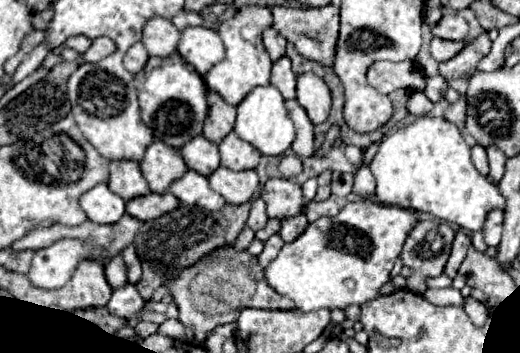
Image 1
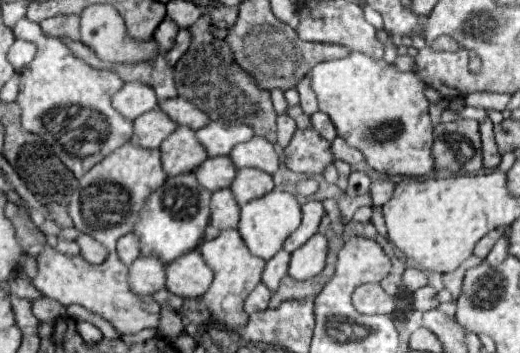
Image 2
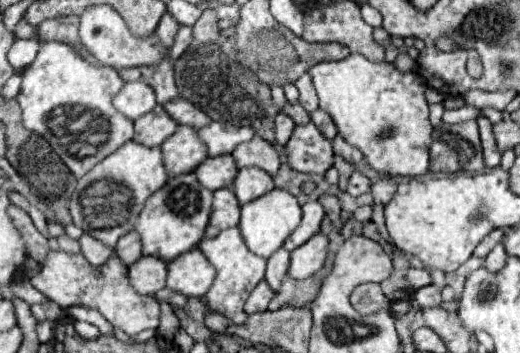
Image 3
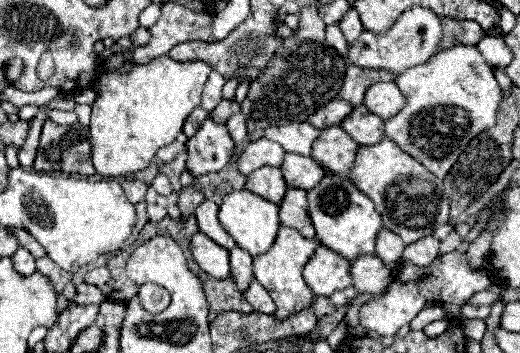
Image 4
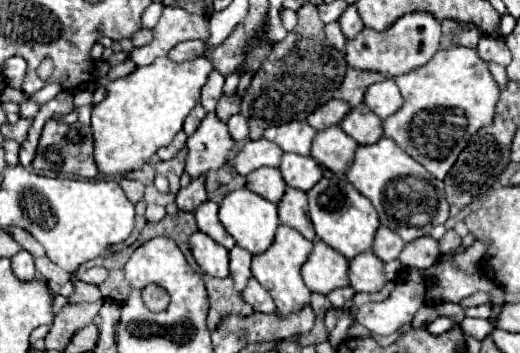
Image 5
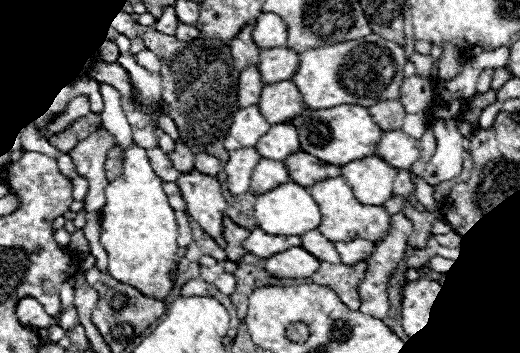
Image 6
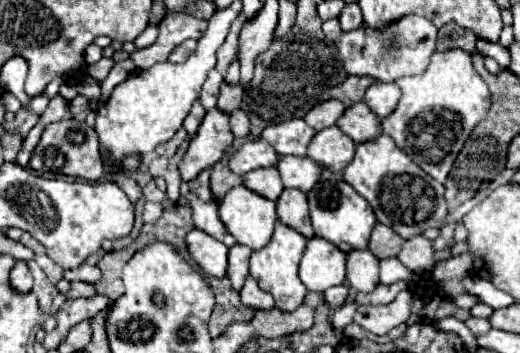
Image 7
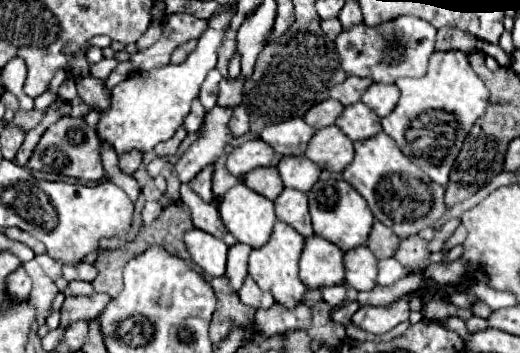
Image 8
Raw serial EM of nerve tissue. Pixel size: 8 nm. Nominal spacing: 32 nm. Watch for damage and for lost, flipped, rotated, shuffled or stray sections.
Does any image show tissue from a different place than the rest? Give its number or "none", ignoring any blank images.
none

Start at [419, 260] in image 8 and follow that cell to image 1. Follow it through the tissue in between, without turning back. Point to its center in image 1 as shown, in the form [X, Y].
[100, 47]

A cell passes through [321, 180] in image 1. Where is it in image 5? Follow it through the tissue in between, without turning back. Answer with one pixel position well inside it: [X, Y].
[173, 170]

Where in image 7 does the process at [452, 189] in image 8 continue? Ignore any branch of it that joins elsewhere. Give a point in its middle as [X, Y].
[514, 111]

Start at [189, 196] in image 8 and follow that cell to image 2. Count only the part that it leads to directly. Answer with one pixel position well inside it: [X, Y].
[311, 212]

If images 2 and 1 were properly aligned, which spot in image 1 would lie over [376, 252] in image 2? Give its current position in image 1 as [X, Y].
[377, 122]

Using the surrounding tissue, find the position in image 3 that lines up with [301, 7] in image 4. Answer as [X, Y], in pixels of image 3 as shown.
[218, 7]

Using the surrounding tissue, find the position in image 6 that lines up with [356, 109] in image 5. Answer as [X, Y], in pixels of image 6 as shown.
[262, 59]

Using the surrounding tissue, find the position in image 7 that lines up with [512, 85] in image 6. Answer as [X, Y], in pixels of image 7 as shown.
[483, 326]

